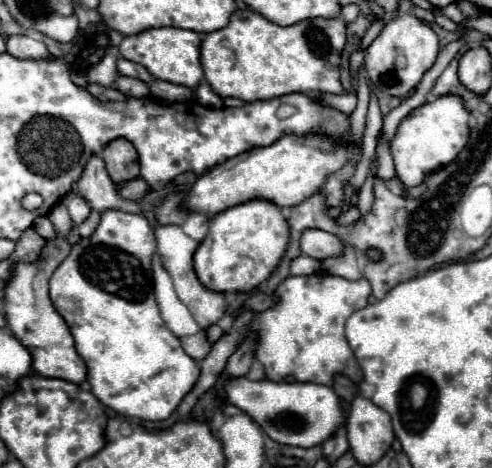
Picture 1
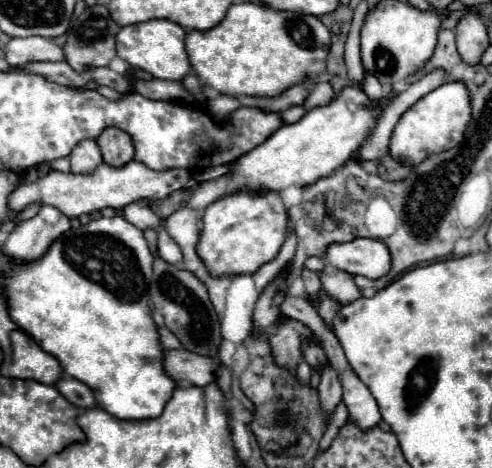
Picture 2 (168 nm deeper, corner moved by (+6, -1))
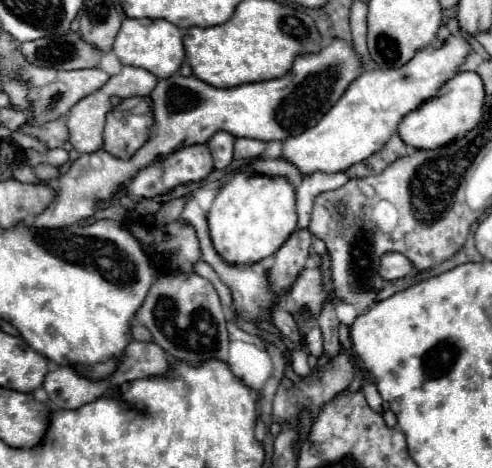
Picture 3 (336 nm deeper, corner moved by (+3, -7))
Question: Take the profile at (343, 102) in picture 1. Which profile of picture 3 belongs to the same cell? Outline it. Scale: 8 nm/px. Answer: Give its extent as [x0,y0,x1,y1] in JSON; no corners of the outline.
[235,138,267,160]

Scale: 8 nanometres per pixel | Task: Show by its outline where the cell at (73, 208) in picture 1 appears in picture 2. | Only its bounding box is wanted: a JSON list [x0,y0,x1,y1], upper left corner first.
[10,160,190,218]

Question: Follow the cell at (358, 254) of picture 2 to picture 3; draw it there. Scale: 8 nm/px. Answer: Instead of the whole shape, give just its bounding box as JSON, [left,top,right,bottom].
[379,252,415,280]

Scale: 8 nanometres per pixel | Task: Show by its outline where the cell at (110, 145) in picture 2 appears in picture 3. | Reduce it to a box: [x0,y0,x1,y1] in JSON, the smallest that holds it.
[103,96,155,158]

